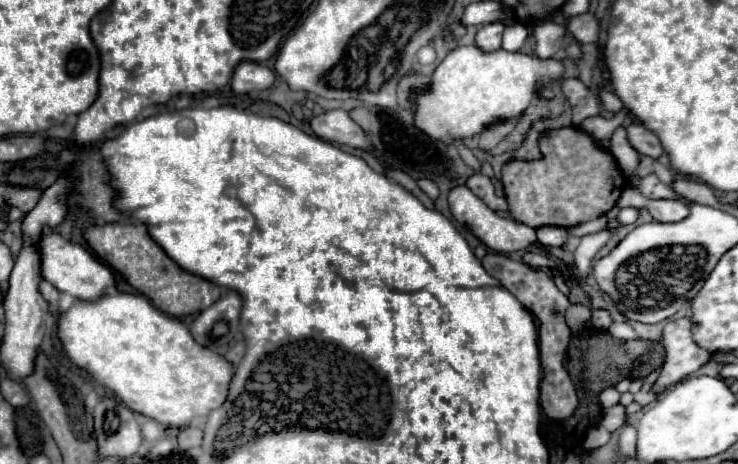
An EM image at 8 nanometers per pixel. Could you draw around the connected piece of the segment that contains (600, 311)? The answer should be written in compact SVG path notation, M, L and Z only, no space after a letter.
M592 306L592 324L594 324L596 330L606 332L610 328L610 324L612 324L612 318L604 308L594 308Z

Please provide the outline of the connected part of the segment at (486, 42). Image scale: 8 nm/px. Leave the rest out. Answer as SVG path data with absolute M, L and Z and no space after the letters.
M492 22L492 24L482 26L476 34L476 46L482 52L498 50L500 44L502 44L502 30L504 30L504 26L500 22Z

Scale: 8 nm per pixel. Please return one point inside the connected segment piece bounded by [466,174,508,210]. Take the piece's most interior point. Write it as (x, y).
(481, 186)

